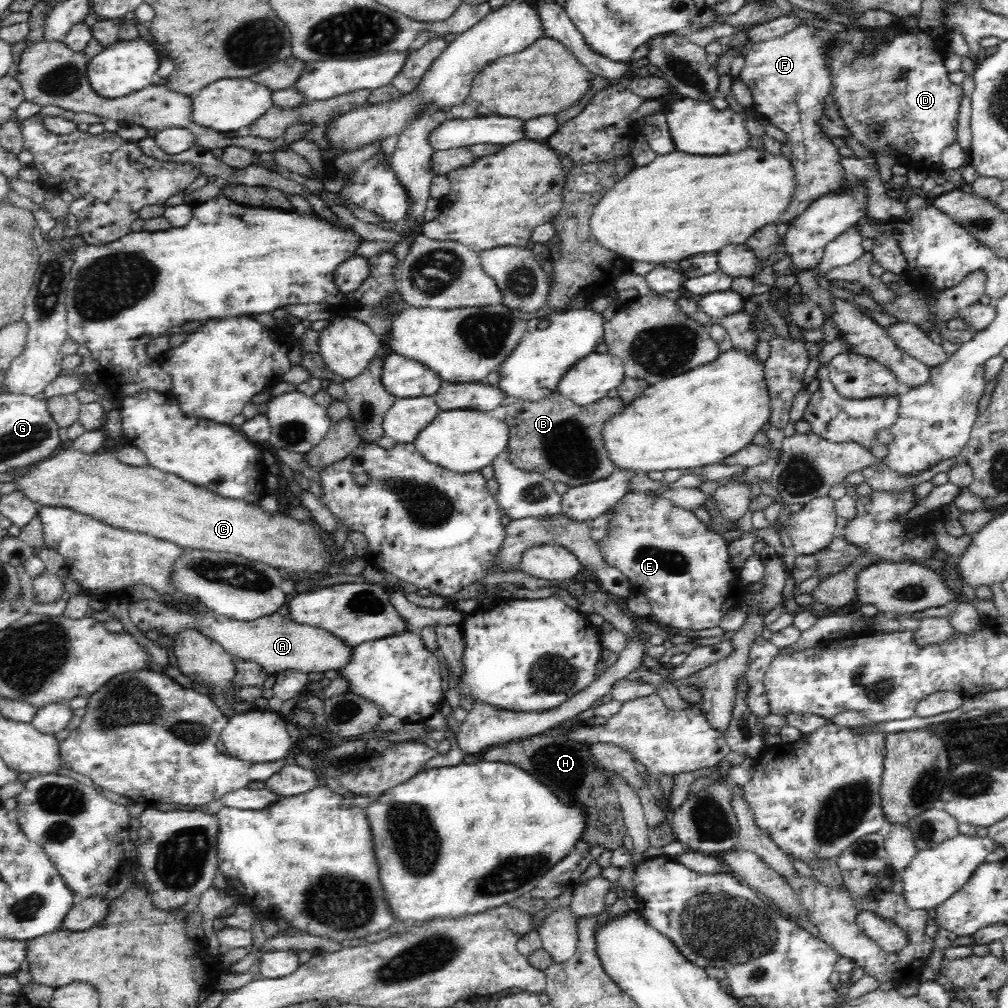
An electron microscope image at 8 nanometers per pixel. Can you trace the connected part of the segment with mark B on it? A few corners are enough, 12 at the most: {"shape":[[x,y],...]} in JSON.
{"shape":[[558,391],[505,408],[508,459],[569,487],[602,480],[608,396]]}

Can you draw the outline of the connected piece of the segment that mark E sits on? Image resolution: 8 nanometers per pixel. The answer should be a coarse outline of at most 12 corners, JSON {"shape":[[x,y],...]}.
{"shape":[[626,492],[597,545],[653,621],[719,626],[746,594],[729,543]]}

